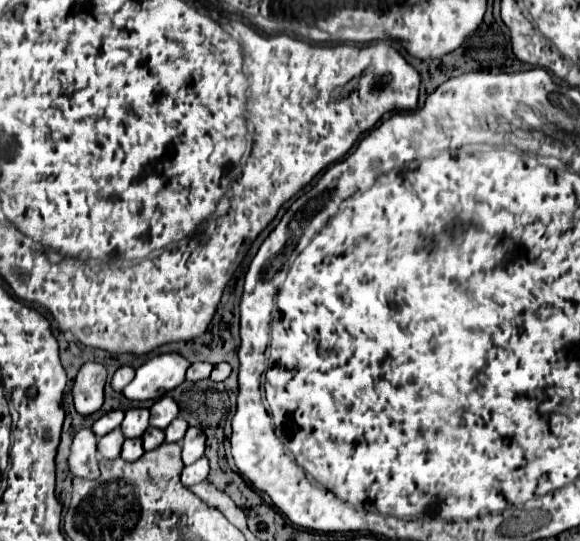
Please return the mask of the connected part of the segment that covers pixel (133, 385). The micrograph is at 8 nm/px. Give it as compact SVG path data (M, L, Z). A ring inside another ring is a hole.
M178 353L158 355L136 369L136 377L124 387L124 397L130 401L160 399L184 381L190 363Z

